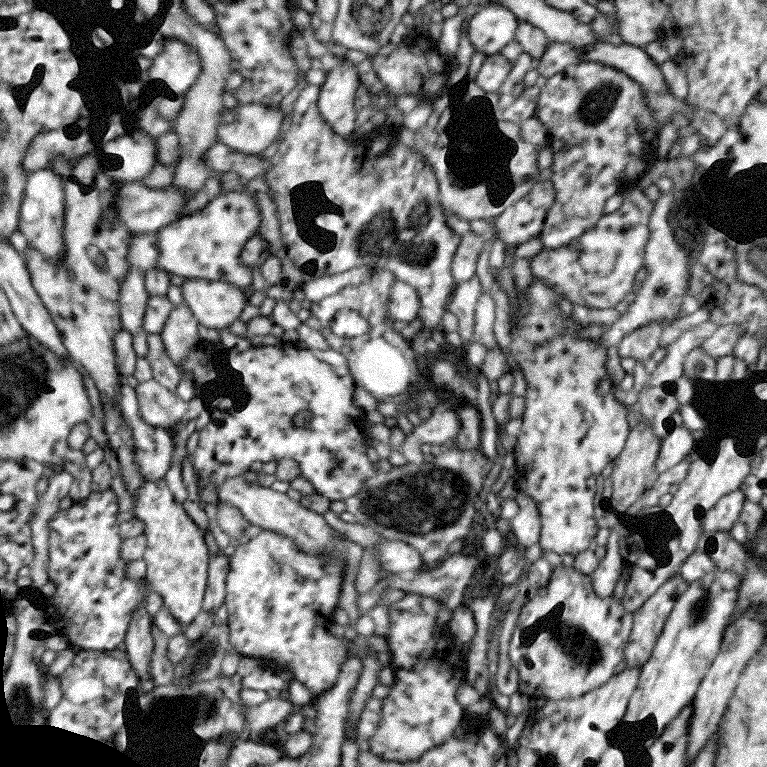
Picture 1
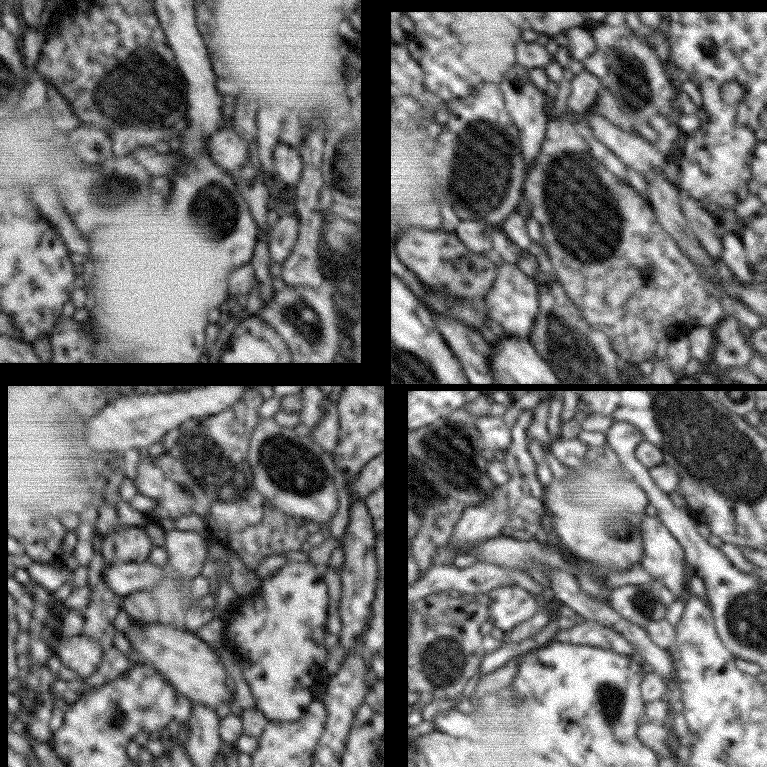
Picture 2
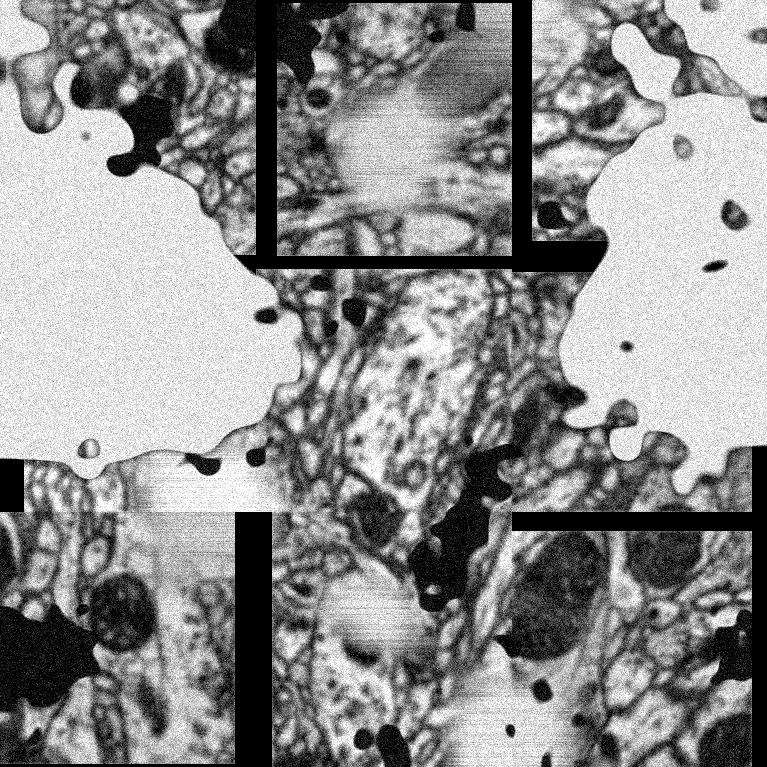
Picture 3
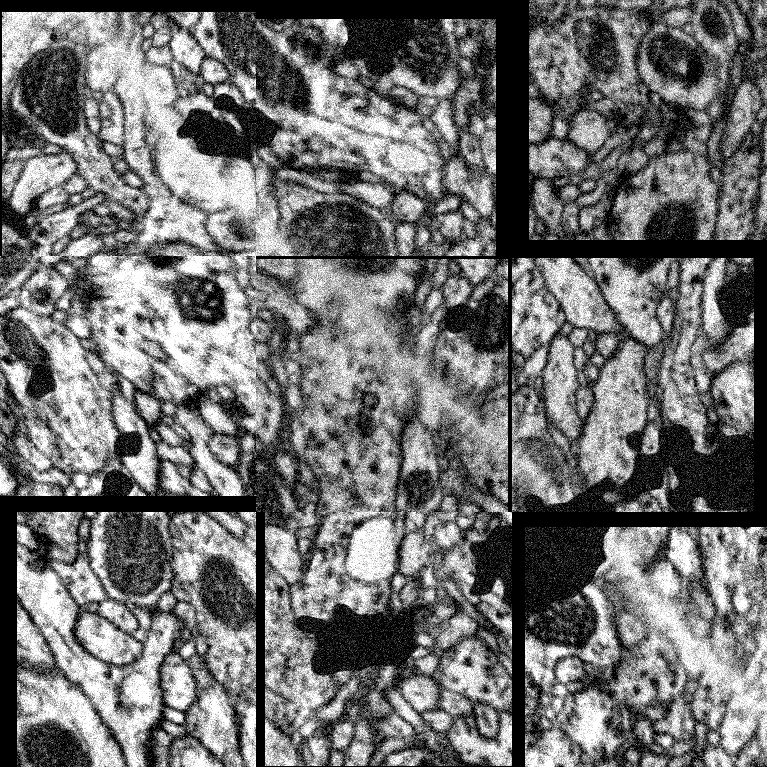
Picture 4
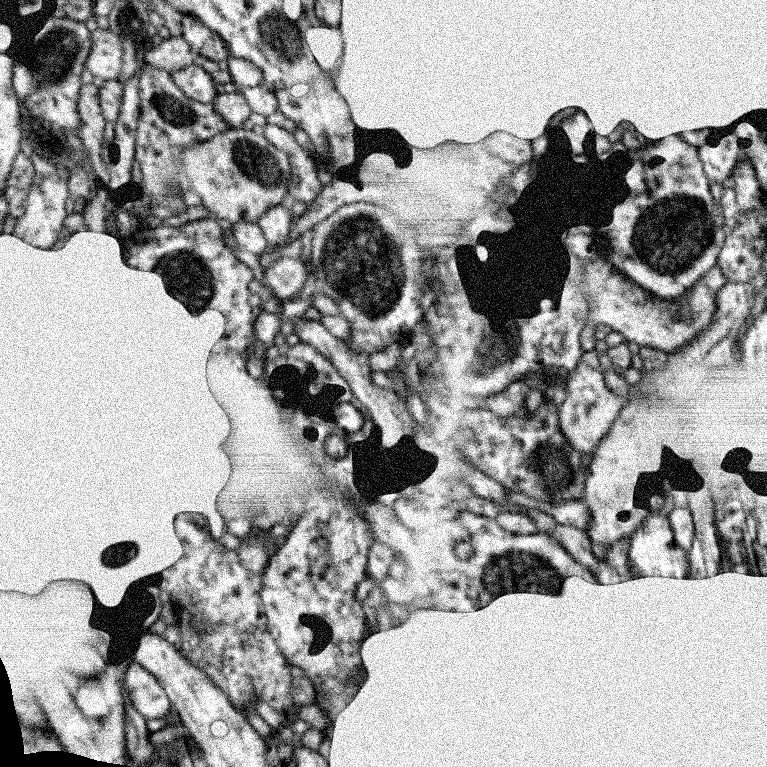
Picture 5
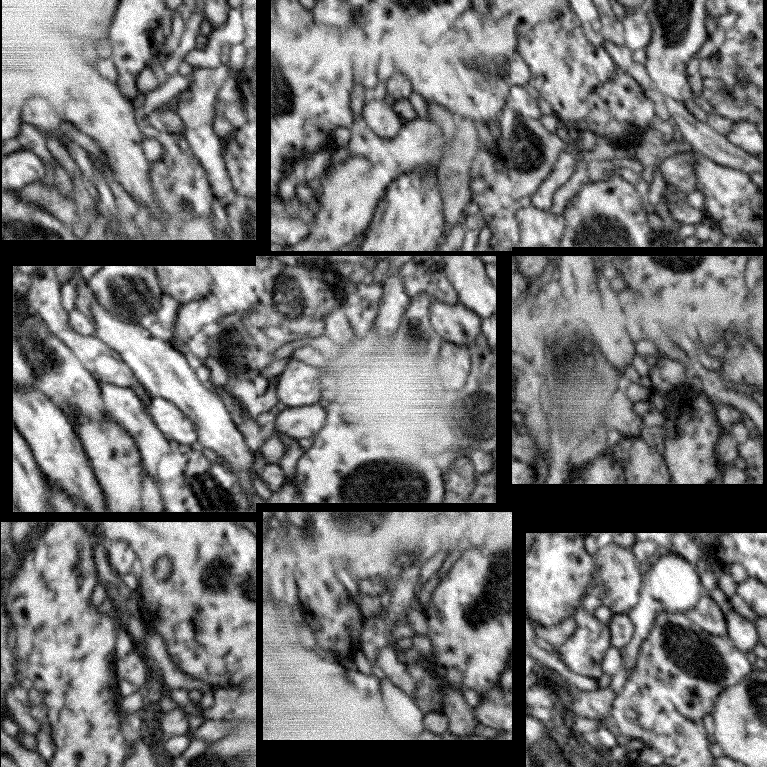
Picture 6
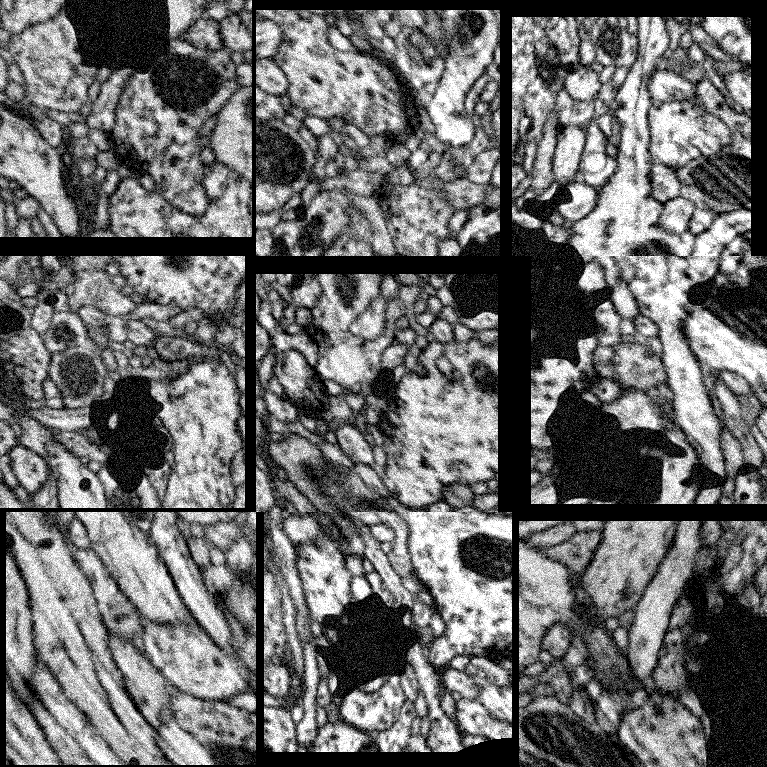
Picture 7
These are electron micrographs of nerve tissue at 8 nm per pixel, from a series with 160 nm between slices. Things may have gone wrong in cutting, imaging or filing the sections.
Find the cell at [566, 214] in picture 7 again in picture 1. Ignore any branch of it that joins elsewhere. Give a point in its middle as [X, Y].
[130, 158]

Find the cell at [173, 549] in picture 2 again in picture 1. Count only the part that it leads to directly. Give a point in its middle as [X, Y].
[180, 67]

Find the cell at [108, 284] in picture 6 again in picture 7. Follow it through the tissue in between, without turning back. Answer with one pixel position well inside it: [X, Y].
[124, 502]

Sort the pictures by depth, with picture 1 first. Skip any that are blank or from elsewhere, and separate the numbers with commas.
1, 7, 6, 5, 4, 2, 3

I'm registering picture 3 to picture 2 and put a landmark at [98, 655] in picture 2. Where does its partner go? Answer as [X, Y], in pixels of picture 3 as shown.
[286, 250]

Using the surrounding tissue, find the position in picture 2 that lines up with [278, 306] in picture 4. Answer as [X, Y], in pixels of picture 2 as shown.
[676, 685]

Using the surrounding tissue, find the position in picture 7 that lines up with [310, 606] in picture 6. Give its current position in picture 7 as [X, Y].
[291, 390]

